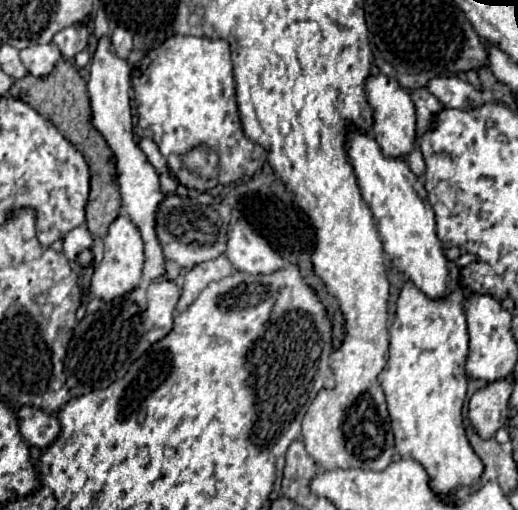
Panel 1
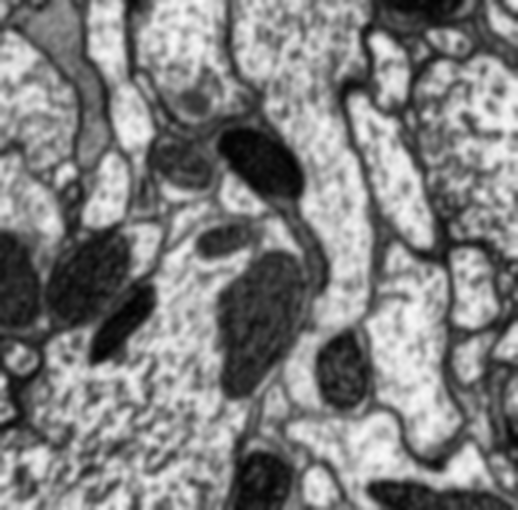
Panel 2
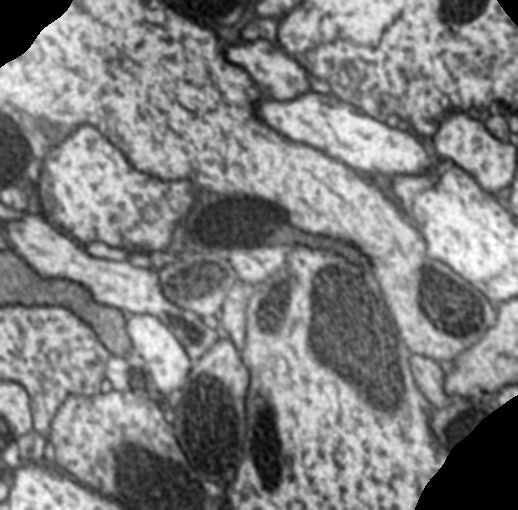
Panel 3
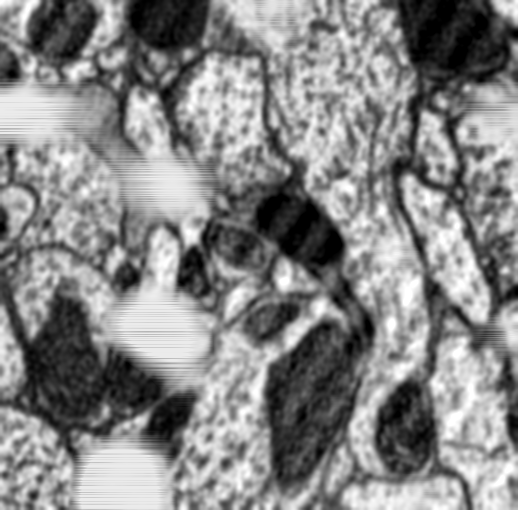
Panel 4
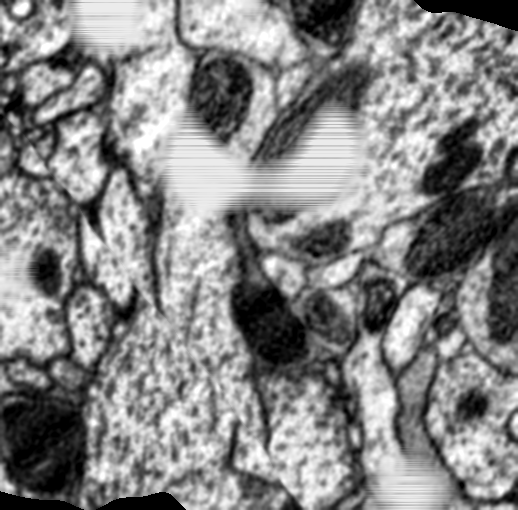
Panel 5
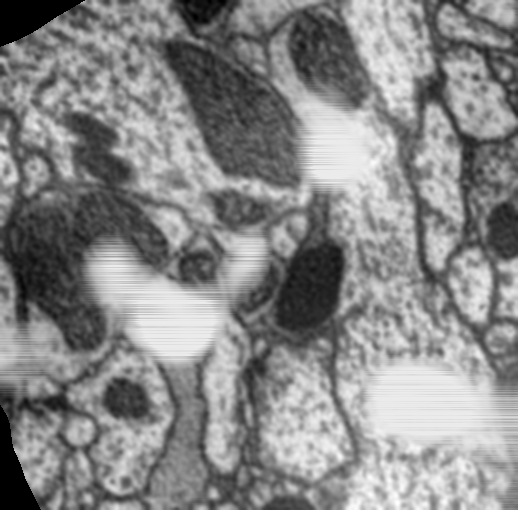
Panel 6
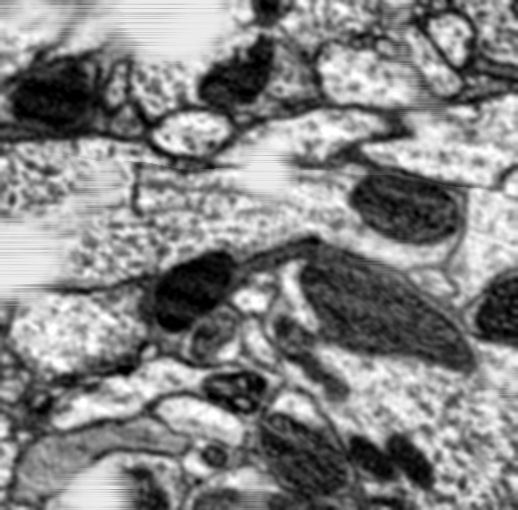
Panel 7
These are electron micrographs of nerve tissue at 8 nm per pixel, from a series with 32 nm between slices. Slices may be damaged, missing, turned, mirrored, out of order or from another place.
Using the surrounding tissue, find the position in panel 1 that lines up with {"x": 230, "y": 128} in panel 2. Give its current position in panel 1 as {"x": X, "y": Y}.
{"x": 238, "y": 187}

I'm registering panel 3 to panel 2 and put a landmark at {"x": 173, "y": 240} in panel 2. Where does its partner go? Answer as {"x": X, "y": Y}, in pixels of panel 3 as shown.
{"x": 240, "y": 338}

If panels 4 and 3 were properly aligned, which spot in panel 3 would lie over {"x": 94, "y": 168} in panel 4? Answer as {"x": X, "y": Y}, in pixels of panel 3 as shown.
{"x": 41, "y": 320}

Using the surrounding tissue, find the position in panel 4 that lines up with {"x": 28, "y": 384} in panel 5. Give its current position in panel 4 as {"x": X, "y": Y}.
{"x": 478, "y": 80}

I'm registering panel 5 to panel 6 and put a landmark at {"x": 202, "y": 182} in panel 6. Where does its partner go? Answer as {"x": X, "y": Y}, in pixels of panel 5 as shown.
{"x": 361, "y": 205}

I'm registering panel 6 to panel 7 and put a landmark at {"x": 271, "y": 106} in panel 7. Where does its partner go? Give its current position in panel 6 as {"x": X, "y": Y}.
{"x": 475, "y": 197}

